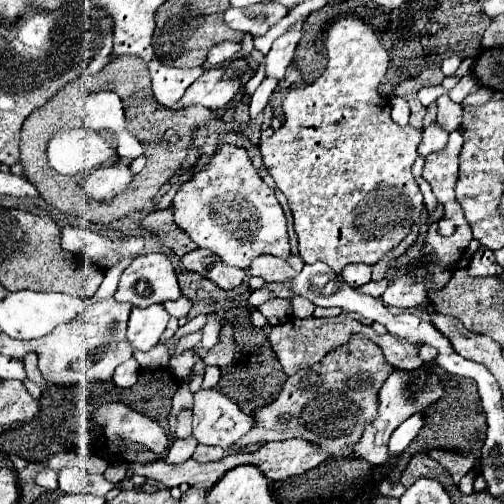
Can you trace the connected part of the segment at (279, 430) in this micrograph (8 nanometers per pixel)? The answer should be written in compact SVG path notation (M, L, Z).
M354 335L348 343L330 351L320 363L288 377L282 393L256 413L256 425L252 431L228 451L240 451L242 447L254 443L302 437L320 445L334 457L346 457L344 451L348 451L348 445L356 443L366 421L376 417L378 389L392 371L394 367L384 359L382 349L376 343L372 343L366 335Z

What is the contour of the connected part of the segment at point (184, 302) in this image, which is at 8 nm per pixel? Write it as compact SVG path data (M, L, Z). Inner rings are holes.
M186 296L180 297L177 300L168 300L164 303L165 309L168 311L170 316L180 318L180 315L187 315L190 311L192 303ZM174 303L174 305L172 305Z

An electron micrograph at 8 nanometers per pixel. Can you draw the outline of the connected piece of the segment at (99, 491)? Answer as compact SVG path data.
M62 469L58 473L58 483L64 493L92 493L106 497L108 491L118 489L118 483L110 483L104 475L88 475L82 469Z

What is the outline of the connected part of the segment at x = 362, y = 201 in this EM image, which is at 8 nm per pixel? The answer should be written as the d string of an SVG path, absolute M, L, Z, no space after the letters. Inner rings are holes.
M348 15L348 17L342 17L338 21L334 21L330 27L328 27L328 35L326 35L326 57L328 57L328 65L326 65L326 71L322 73L320 79L316 79L312 85L306 85L306 87L298 87L298 89L292 89L288 91L284 103L282 103L282 109L284 109L284 115L286 115L286 121L282 123L282 127L266 141L262 141L258 145L260 153L262 153L262 159L264 159L264 165L268 167L270 175L274 177L276 181L276 187L288 197L288 203L290 203L290 209L292 209L292 215L294 215L294 231L298 235L298 249L300 249L300 257L304 259L304 263L316 263L316 261L322 261L326 265L330 265L336 273L340 273L344 269L344 265L348 263L366 263L366 265L374 265L382 255L386 255L392 247L396 247L408 233L410 233L410 227L414 223L414 219L420 217L422 213L422 193L414 181L414 175L412 175L412 163L414 159L418 157L418 143L422 139L422 131L420 129L414 129L414 127L400 127L396 125L392 119L390 119L390 103L378 95L378 83L380 79L384 77L384 73L388 71L388 53L386 49L380 45L376 33L364 25L358 17L354 15Z

